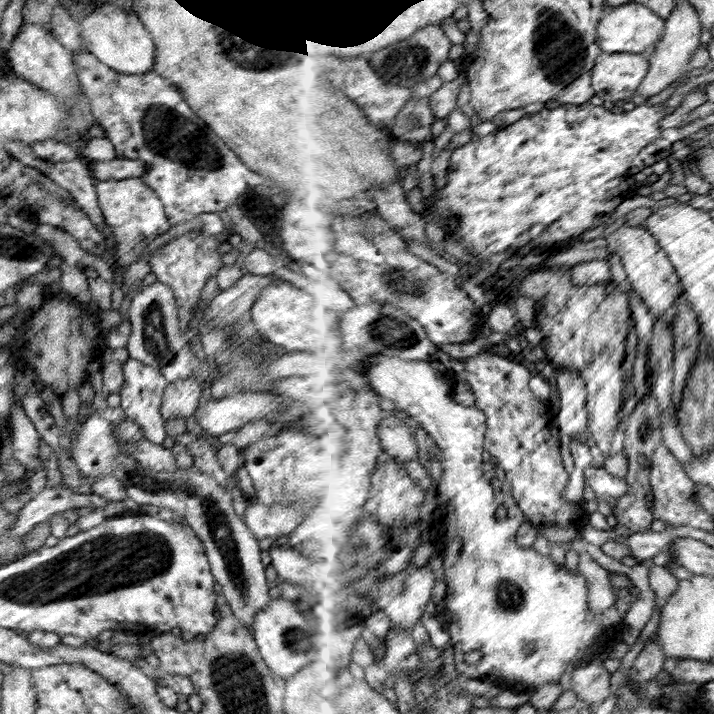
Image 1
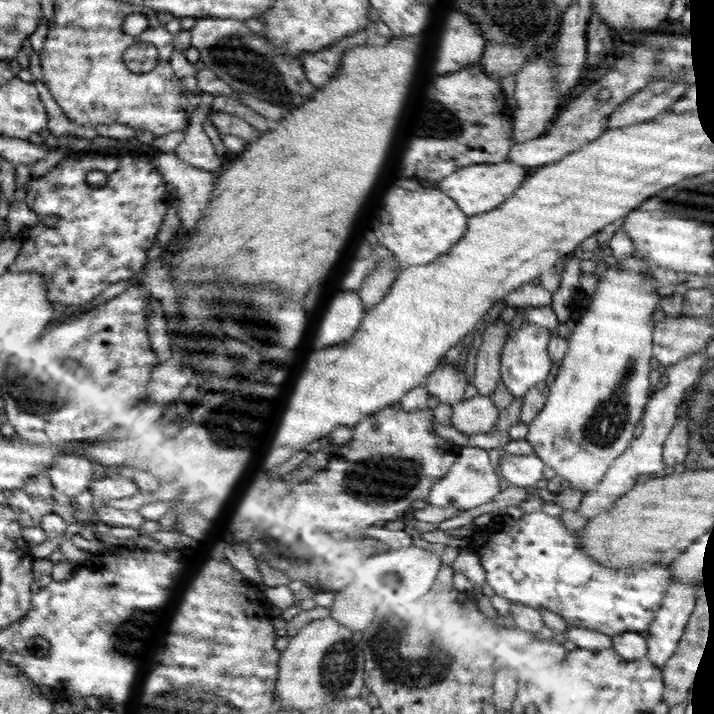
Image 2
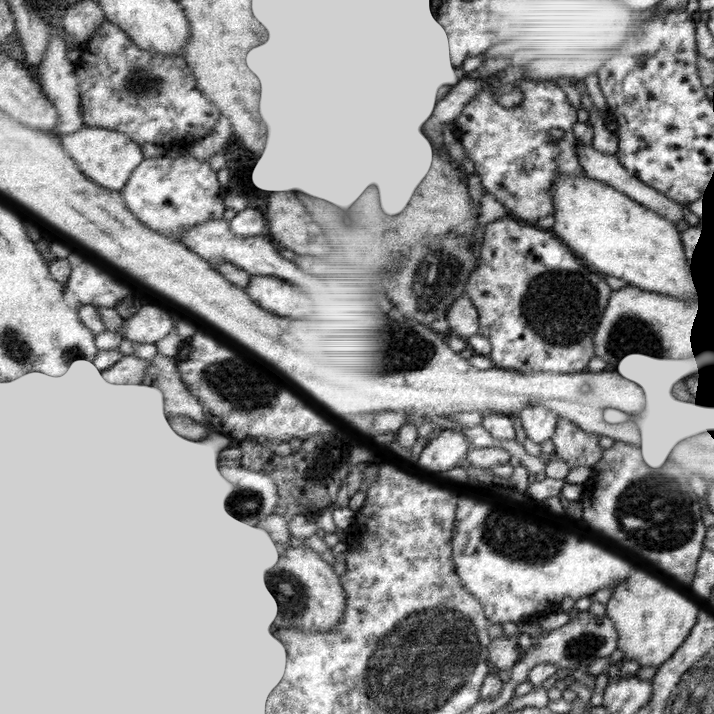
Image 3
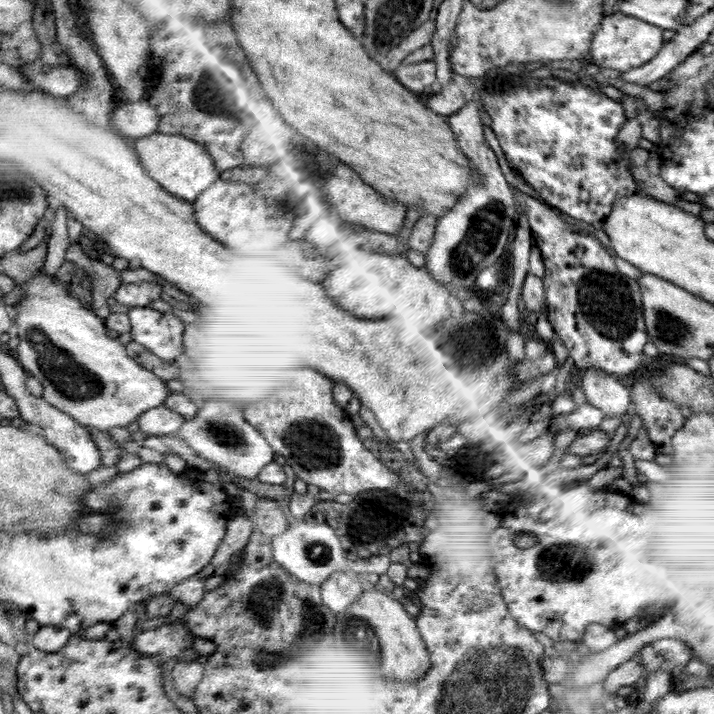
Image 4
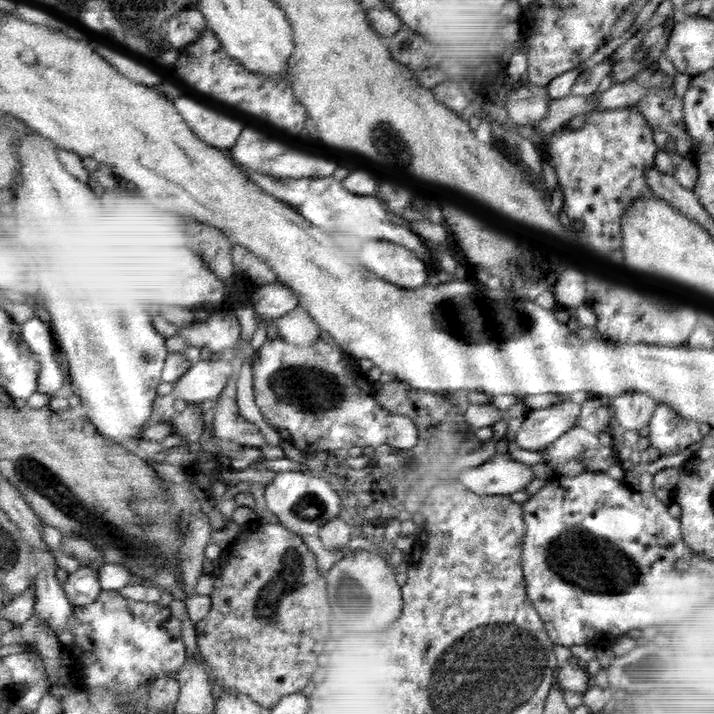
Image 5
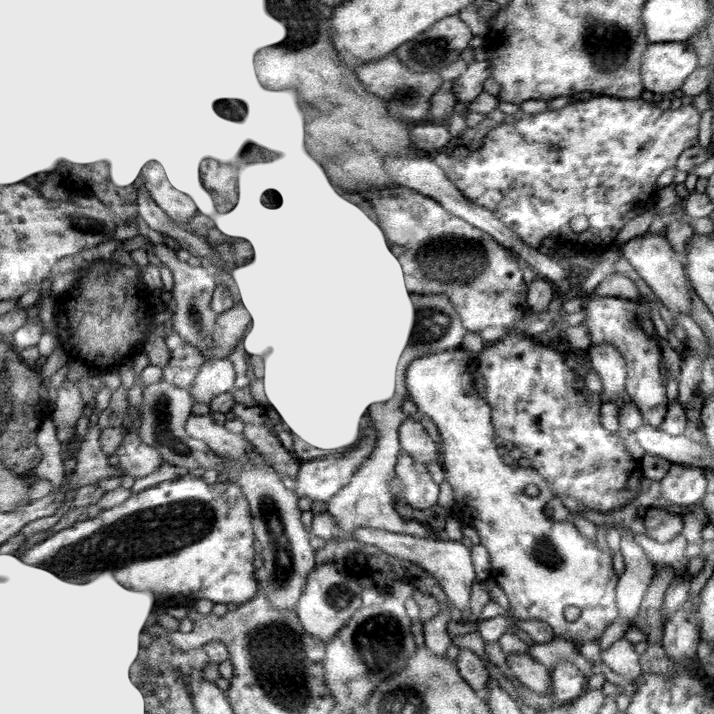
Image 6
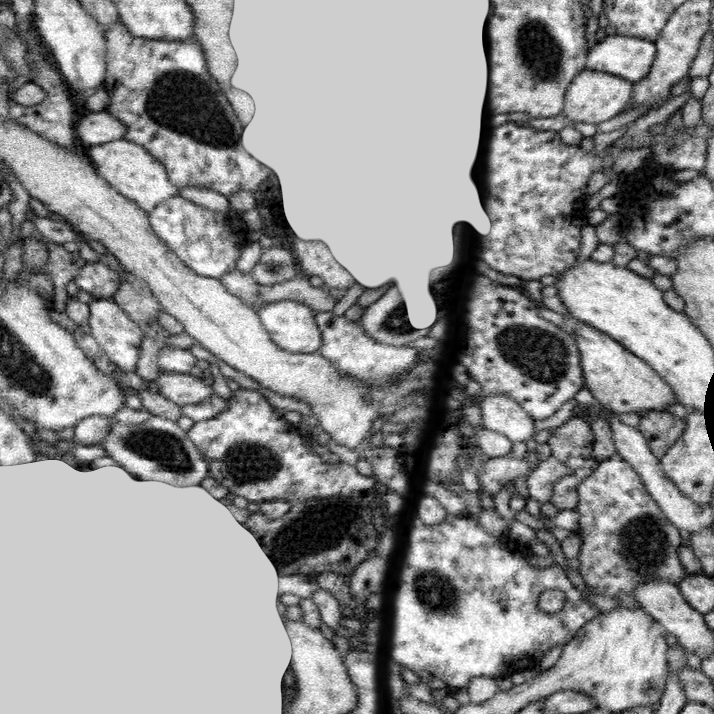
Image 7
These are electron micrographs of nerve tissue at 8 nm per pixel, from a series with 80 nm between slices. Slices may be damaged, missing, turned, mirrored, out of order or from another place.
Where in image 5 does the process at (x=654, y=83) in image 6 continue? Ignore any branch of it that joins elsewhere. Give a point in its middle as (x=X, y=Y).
(x=694, y=46)

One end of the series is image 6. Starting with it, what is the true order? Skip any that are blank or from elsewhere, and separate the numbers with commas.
6, 1, 7, 4, 2, 3, 5

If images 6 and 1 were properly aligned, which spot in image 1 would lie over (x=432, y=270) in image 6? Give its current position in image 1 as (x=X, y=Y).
(x=384, y=291)

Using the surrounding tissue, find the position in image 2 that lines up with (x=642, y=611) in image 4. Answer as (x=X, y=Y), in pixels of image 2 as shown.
(x=71, y=688)

